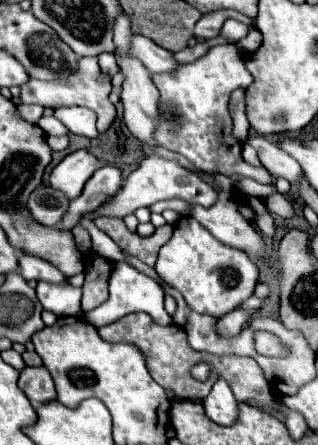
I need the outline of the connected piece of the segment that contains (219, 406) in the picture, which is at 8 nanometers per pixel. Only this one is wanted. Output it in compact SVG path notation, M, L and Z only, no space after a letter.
M224 379L216 381L216 389L212 389L202 403L206 415L220 425L232 425L238 417L238 401Z

